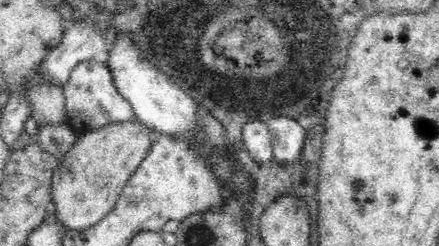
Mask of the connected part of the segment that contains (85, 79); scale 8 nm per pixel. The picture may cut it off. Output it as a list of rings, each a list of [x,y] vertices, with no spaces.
[[[94,59],[79,62],[63,86],[66,122],[81,136],[111,122],[136,119],[130,103],[115,89],[109,68]]]

